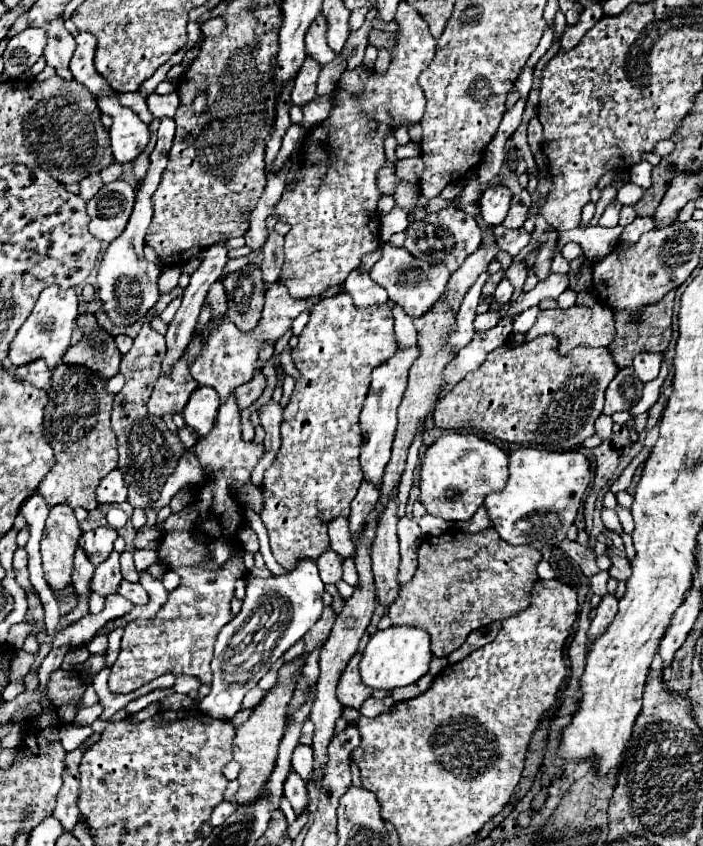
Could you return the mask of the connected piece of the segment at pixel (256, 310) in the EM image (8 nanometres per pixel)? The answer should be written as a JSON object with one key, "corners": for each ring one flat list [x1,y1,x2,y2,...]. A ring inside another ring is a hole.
{"corners":[[249,263,241,271,229,275,223,279,223,287,227,291,227,317,243,331,249,333,257,327,263,311,263,279,259,277,259,267,255,263]]}

